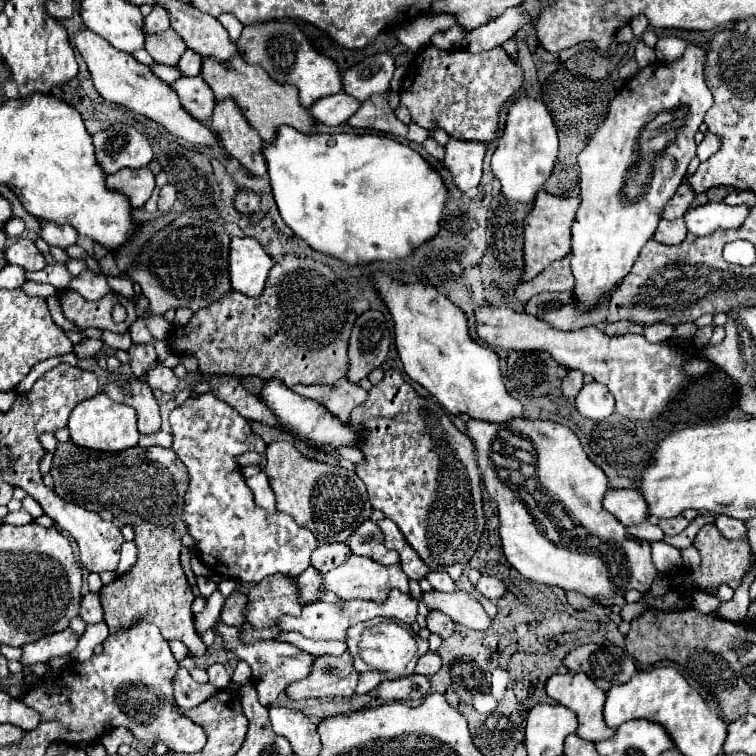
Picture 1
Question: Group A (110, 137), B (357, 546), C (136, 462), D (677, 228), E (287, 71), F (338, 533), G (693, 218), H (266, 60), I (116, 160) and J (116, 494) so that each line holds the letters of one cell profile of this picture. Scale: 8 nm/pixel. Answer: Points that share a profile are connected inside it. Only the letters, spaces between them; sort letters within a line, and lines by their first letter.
A I
B
C J
D
E H
F
G

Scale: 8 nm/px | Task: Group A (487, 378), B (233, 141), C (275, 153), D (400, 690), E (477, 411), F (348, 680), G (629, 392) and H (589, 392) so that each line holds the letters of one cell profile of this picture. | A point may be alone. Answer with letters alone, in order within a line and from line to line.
A E
B
C
D
F
G
H

